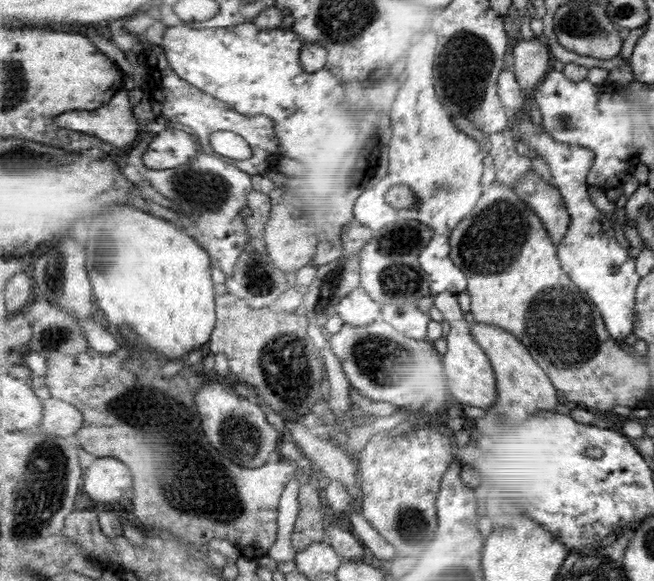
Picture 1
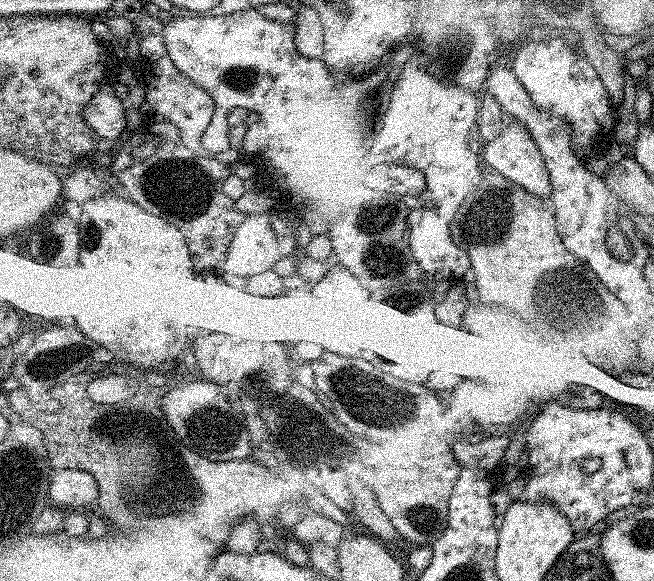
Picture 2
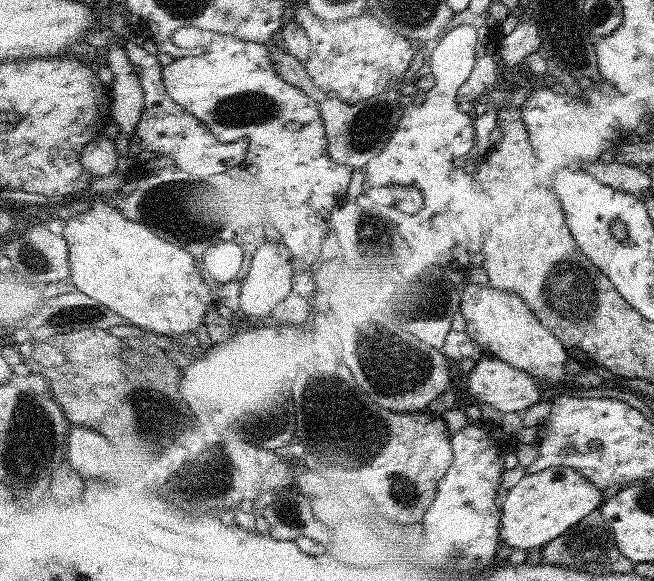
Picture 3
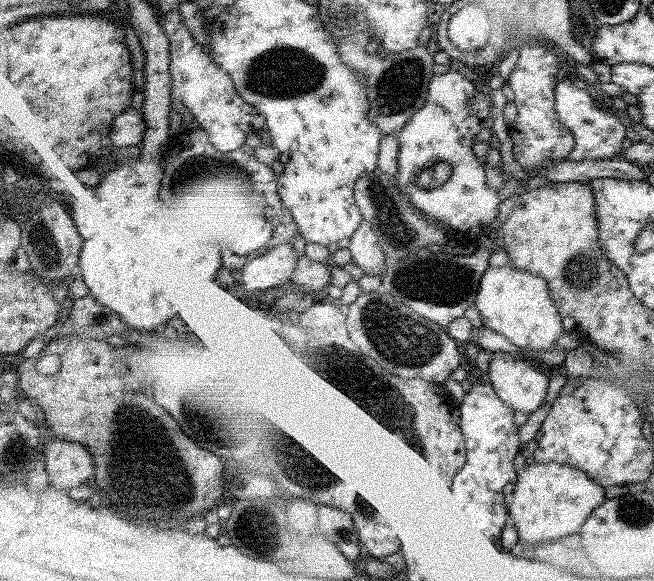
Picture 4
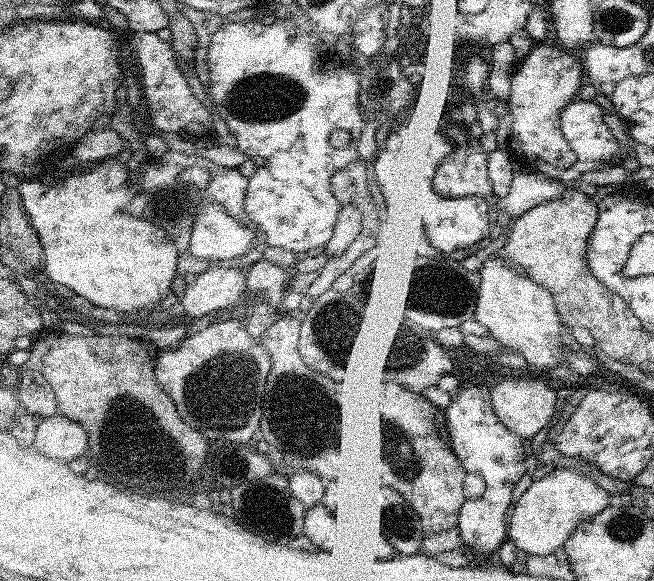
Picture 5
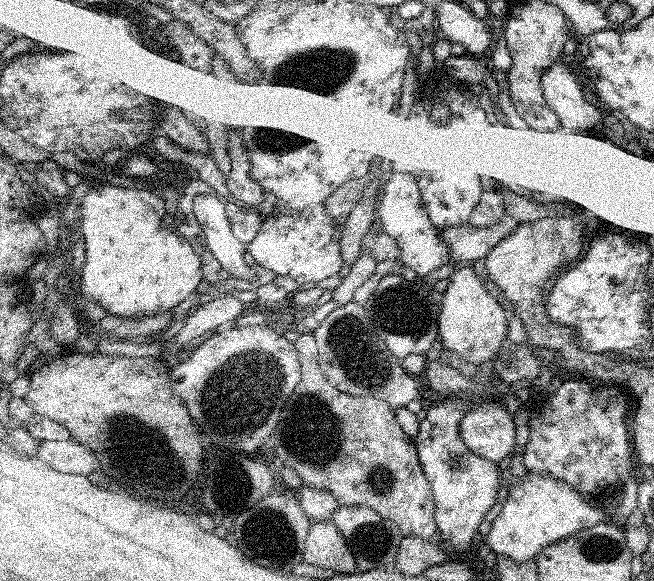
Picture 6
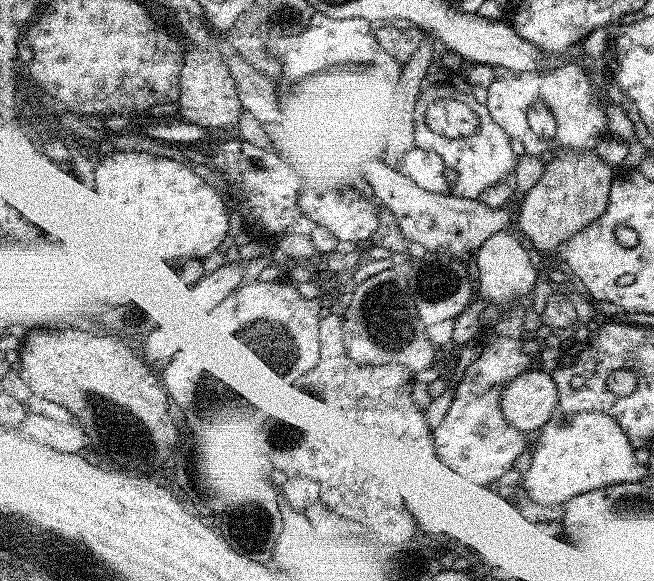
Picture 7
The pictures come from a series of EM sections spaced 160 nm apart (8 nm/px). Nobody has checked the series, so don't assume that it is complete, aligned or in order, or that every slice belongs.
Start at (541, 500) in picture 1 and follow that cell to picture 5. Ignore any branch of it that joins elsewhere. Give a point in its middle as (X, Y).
(615, 430)

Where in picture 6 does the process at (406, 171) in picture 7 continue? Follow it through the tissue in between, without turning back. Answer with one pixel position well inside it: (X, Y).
(423, 250)

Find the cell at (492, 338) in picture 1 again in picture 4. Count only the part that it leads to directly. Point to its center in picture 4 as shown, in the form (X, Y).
(515, 304)

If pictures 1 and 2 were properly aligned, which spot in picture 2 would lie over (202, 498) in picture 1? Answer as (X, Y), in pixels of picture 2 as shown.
(172, 499)

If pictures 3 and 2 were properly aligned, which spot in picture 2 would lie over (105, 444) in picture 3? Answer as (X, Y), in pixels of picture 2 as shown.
(84, 470)

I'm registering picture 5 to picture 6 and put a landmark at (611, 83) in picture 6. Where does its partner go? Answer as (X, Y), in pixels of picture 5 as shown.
(635, 118)

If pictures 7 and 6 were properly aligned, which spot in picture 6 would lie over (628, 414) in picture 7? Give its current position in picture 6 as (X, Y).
(587, 460)

